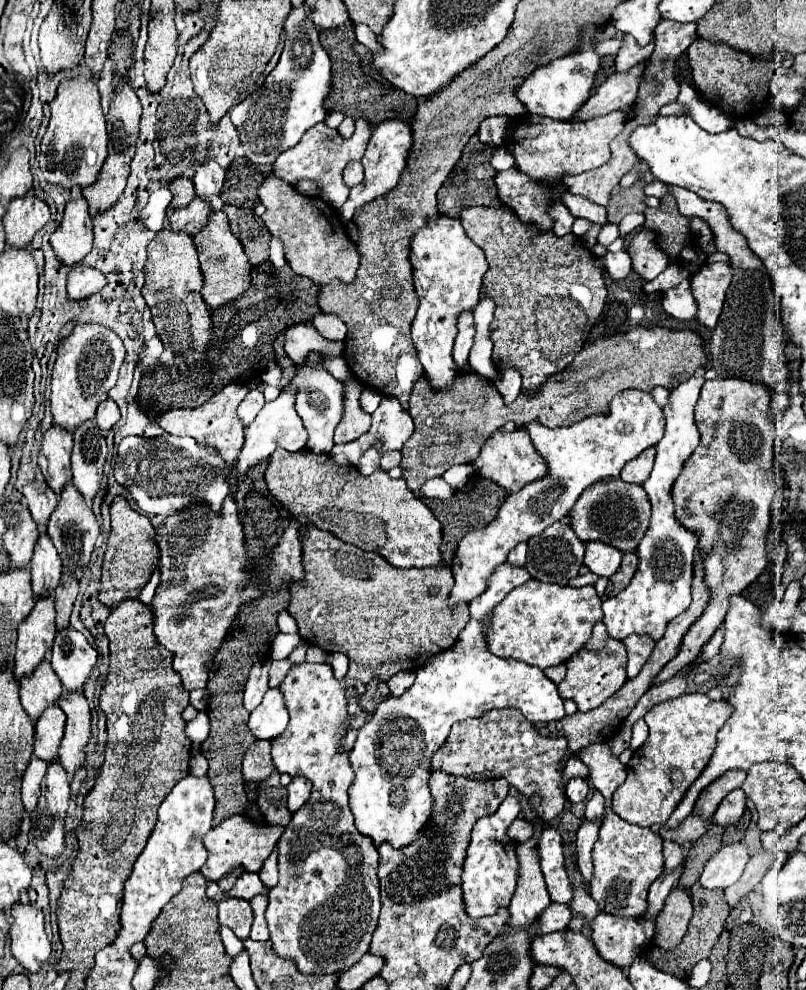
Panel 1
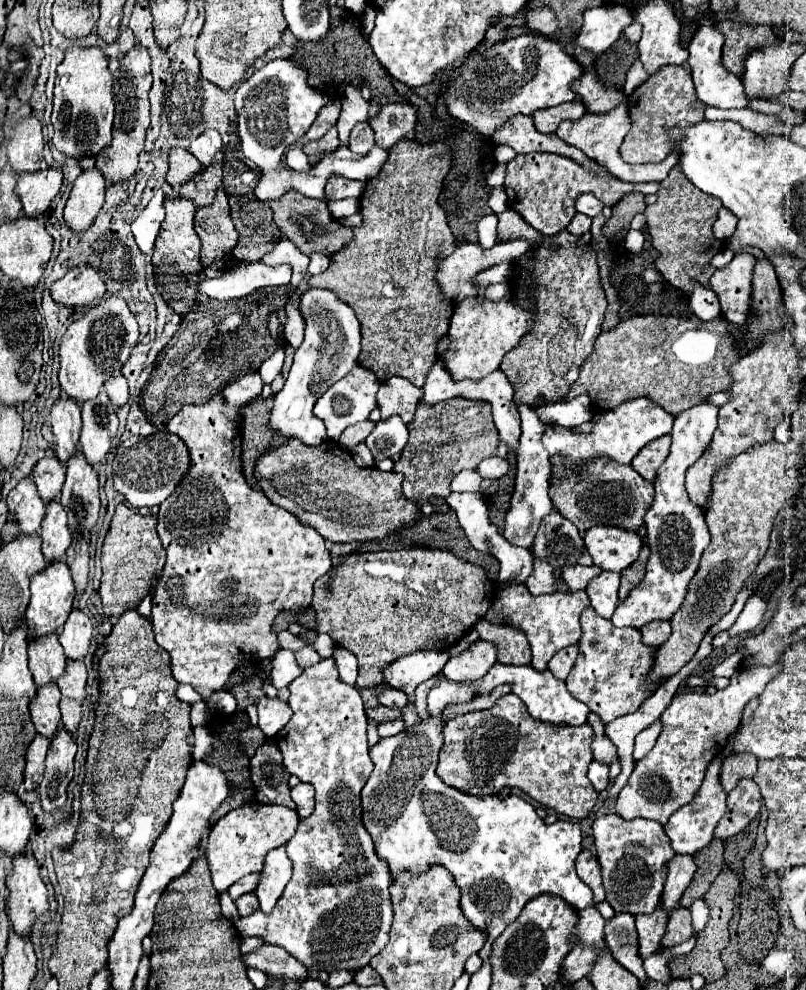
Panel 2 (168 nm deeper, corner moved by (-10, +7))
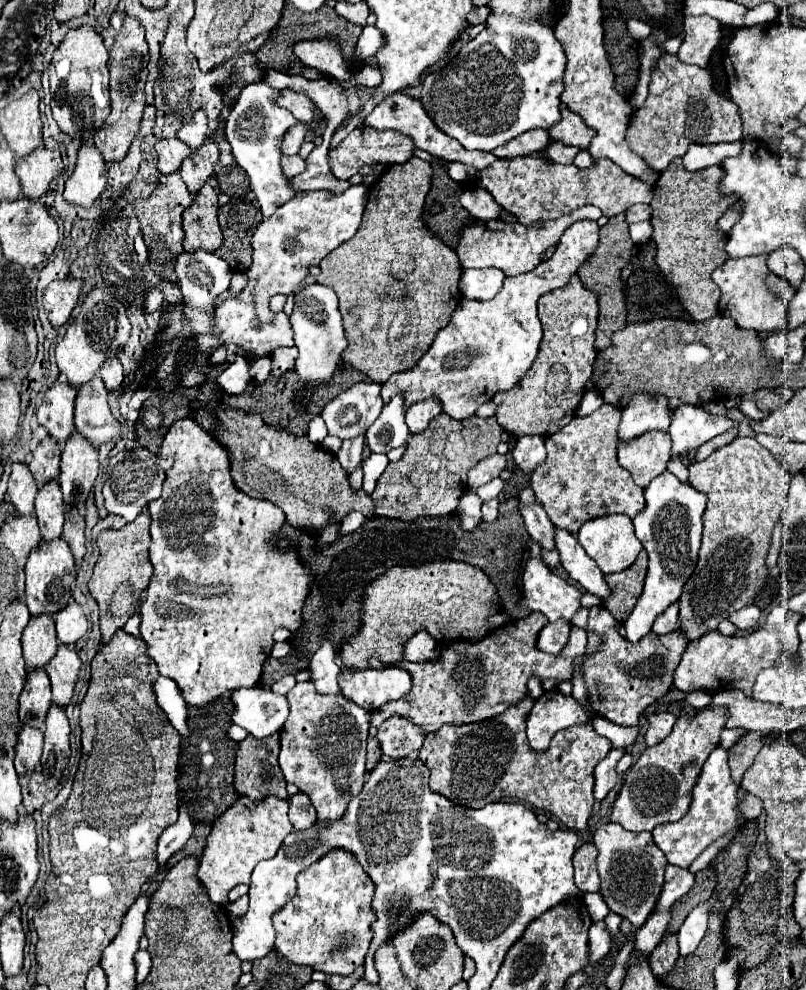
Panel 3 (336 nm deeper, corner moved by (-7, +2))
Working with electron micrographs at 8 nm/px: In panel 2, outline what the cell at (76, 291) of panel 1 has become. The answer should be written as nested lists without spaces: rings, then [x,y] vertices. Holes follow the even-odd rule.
[[[76,265],[60,281],[56,281],[50,291],[54,301],[68,307],[78,307],[104,297],[106,283],[90,265]]]

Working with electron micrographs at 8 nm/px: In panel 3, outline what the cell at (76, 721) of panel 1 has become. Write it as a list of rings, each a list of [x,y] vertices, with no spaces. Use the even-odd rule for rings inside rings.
[[[59,644],[57,654],[45,664],[45,672],[49,674],[51,688],[53,688],[53,702],[61,706],[69,704],[79,668],[81,668],[79,654],[71,646]]]

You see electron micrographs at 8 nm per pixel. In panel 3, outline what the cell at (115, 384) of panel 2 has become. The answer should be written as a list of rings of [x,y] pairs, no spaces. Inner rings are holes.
[[[109,356],[103,362],[103,366],[101,366],[101,378],[103,378],[107,390],[113,390],[113,388],[121,386],[121,382],[123,382],[123,366],[117,360],[117,356]]]

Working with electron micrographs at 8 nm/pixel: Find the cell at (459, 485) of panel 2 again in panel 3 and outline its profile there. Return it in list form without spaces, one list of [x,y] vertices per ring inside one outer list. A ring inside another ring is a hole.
[[[493,454],[489,458],[483,458],[475,468],[469,470],[469,490],[475,492],[481,484],[497,478],[505,470],[505,464],[507,464],[507,460],[501,454]]]

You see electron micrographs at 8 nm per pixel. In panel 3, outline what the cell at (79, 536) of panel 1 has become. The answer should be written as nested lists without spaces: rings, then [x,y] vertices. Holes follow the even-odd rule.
[[[73,432],[61,452],[61,474],[59,484],[67,504],[75,504],[79,510],[85,508],[87,494],[99,474],[97,450],[85,440],[83,434]]]

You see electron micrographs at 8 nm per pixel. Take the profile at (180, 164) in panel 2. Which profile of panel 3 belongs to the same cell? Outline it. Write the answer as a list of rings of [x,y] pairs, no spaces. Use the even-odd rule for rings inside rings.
[[[179,138],[157,140],[155,150],[157,150],[157,168],[165,176],[179,170],[181,162],[185,158],[189,158],[189,154],[191,154],[191,148],[185,146],[185,142],[181,142]]]

